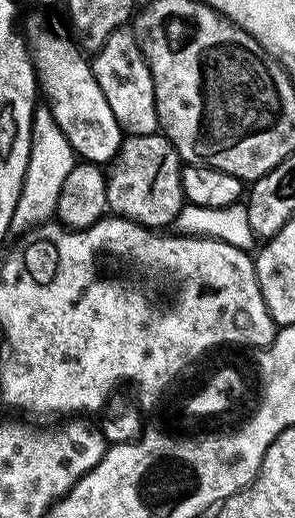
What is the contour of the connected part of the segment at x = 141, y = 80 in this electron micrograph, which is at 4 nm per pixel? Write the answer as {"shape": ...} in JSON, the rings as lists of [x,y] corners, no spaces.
{"shape":[[[124,28],[113,32],[103,47],[94,51],[90,64],[93,76],[97,84],[101,84],[101,92],[105,92],[105,100],[109,100],[109,108],[113,108],[113,116],[117,116],[117,124],[124,135],[156,133],[159,130],[159,117],[153,76],[134,29]]]}

